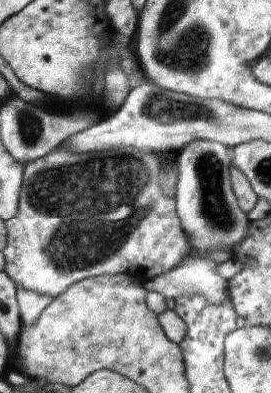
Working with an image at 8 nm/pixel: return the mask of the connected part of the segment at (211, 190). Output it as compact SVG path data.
M211 140L192 141L177 153L177 185L172 206L176 208L191 249L174 269L145 279L143 284L147 292L160 293L173 301L179 297L201 295L211 305L221 305L227 301L232 303L231 283L219 275L221 263L211 259L211 251L221 251L226 258L232 257L235 249L247 237L247 229L251 223L233 193L231 161L231 149Z

